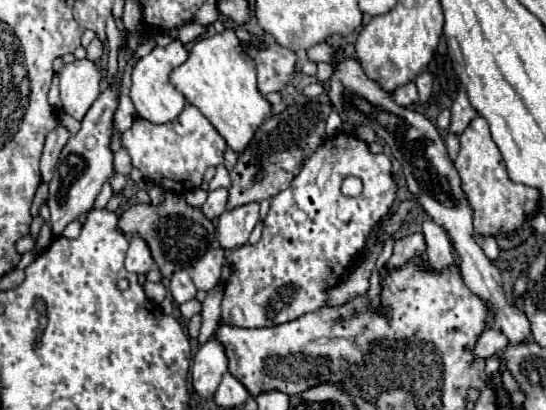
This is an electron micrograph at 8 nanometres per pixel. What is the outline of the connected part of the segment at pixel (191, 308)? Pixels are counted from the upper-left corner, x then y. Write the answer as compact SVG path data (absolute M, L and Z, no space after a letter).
M190 299L190 301L186 301L186 303L180 305L180 311L182 311L184 319L192 319L194 315L200 313L200 309L202 309L202 303L198 299Z

